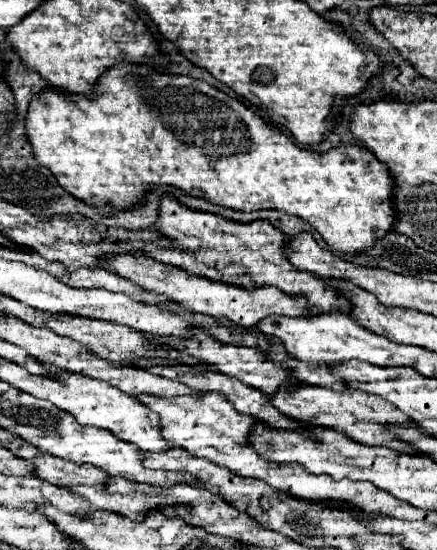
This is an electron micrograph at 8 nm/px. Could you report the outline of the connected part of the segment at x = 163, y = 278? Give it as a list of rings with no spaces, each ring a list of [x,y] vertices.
[[[112,256],[112,258],[106,258],[104,264],[106,264],[106,270],[110,270],[126,280],[136,282],[144,290],[164,294],[190,312],[208,314],[214,318],[228,318],[232,324],[242,326],[242,328],[252,328],[260,320],[264,320],[266,316],[272,316],[272,314],[302,316],[302,312],[304,312],[304,302],[300,302],[300,298],[288,298],[288,294],[280,294],[280,290],[272,290],[272,286],[246,290],[240,286],[214,282],[214,280],[208,280],[202,276],[192,276],[176,266],[168,266],[154,258],[144,258],[144,256]]]

